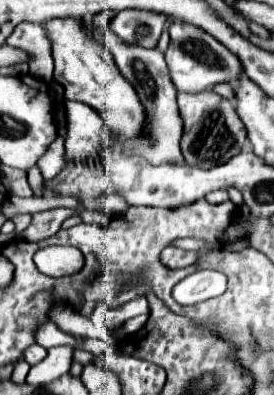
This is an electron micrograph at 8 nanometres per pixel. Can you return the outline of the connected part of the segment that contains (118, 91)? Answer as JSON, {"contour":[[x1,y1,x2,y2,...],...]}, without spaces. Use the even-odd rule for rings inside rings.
{"contour":[[56,18,56,20,44,22,44,28,48,30,48,38,52,38,54,80,64,86,66,100,78,100,96,108,110,130,116,130,116,134,124,138,136,138,140,128,146,122,144,108,134,88,130,86,130,82,124,76,120,76,120,70,110,50,104,50,104,46,100,46,96,38,88,38,80,22,84,20,82,18]]}

